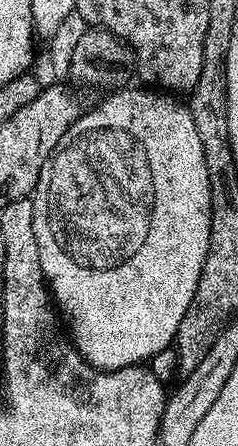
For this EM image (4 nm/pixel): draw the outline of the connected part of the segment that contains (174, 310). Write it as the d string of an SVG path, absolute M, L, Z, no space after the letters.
M128 87L111 92L114 94L106 98L97 109L81 114L69 129L60 148L53 151L42 167L36 191L31 196L34 207L34 239L38 239L38 259L44 272L44 280L52 291L52 299L59 312L66 318L72 344L96 369L121 369L127 365L151 362L158 351L169 348L175 342L178 323L182 323L182 315L186 315L186 307L190 307L190 299L194 299L194 291L198 287L198 279L204 270L210 247L210 175L206 175L206 155L202 155L198 131L194 131L194 115L183 100L167 92L126 88Z

